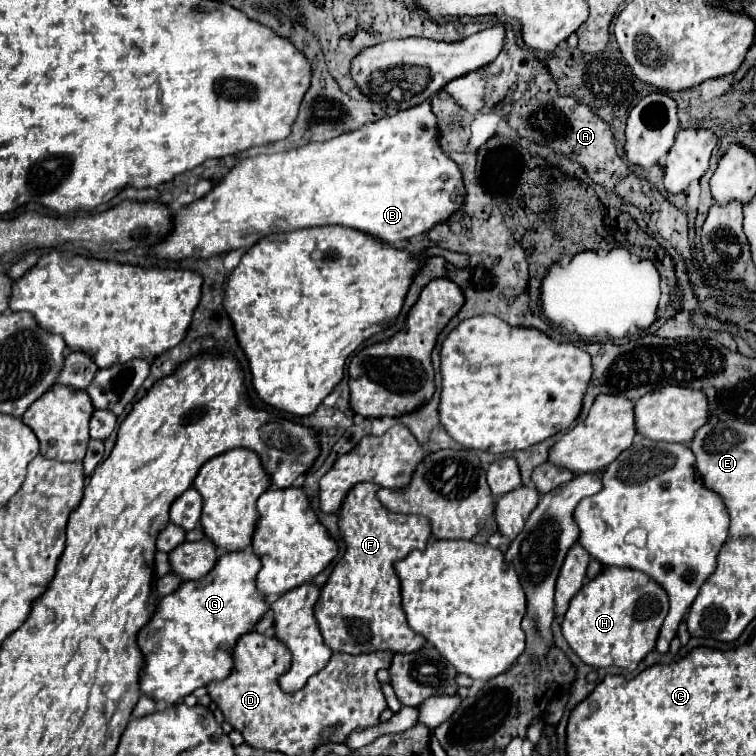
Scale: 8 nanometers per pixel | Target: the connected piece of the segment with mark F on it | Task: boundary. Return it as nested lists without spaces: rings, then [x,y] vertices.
[[[371,482],[355,484],[339,512],[339,532],[347,546],[343,558],[335,564],[331,576],[321,588],[315,606],[321,636],[333,652],[363,654],[375,650],[417,652],[425,640],[413,632],[401,612],[399,584],[393,562],[405,558],[411,550],[423,550],[431,538],[429,522],[423,516],[393,514],[375,496],[379,486]]]

